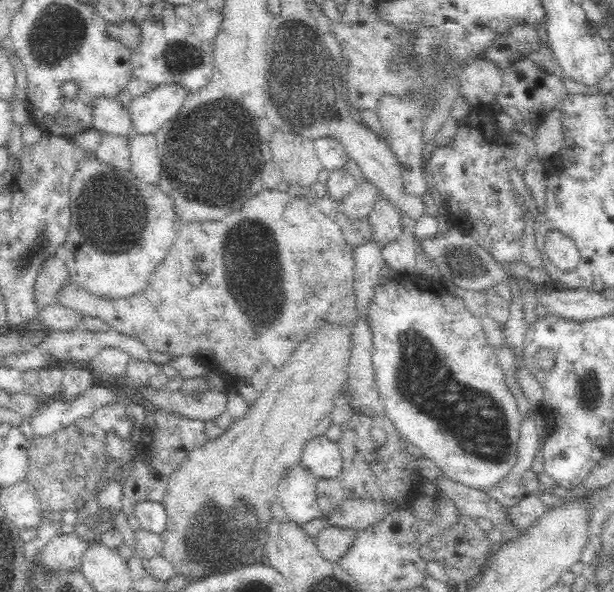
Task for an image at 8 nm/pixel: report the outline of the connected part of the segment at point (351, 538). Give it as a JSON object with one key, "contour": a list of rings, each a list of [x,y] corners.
{"contour":[[[329,526],[316,535],[319,552],[329,561],[338,562],[355,545],[359,530],[354,527]]]}

